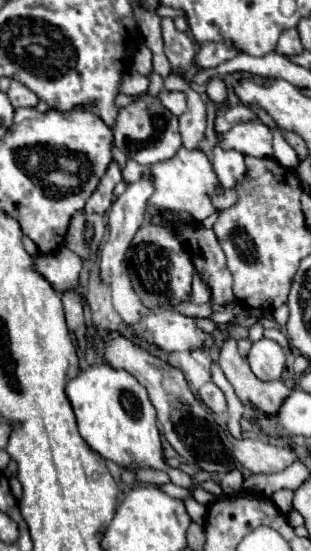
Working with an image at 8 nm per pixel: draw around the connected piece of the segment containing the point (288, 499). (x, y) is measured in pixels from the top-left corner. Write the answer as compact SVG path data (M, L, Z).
M280 489L280 491L276 491L276 493L270 497L270 501L274 501L274 505L276 505L284 515L294 509L294 507L292 507L292 489Z

